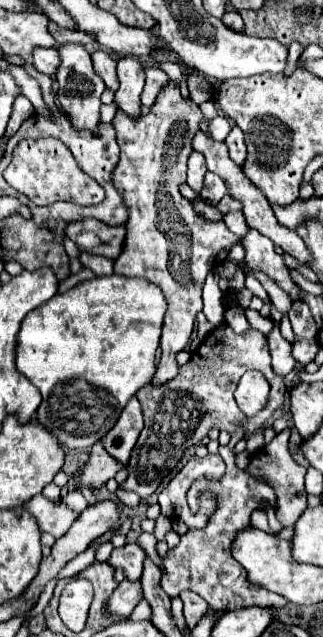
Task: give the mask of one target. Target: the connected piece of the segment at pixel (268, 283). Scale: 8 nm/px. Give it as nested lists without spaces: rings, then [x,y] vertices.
[[[242,263],[240,267],[242,267],[242,271],[244,271],[244,273],[252,273],[252,275],[262,283],[262,287],[268,291],[272,305],[274,305],[282,315],[288,315],[288,311],[290,311],[290,307],[292,307],[292,299],[290,299],[290,295],[288,295],[284,289],[280,289],[272,279],[268,279],[262,271],[248,269],[244,263]]]

